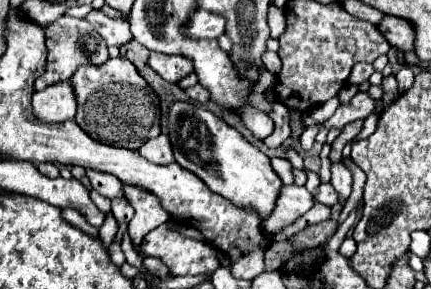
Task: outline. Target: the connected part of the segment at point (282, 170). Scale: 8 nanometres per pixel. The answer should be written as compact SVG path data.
M271 159L271 165L273 165L273 169L277 171L277 175L281 177L281 181L285 185L293 183L293 167L287 159Z

